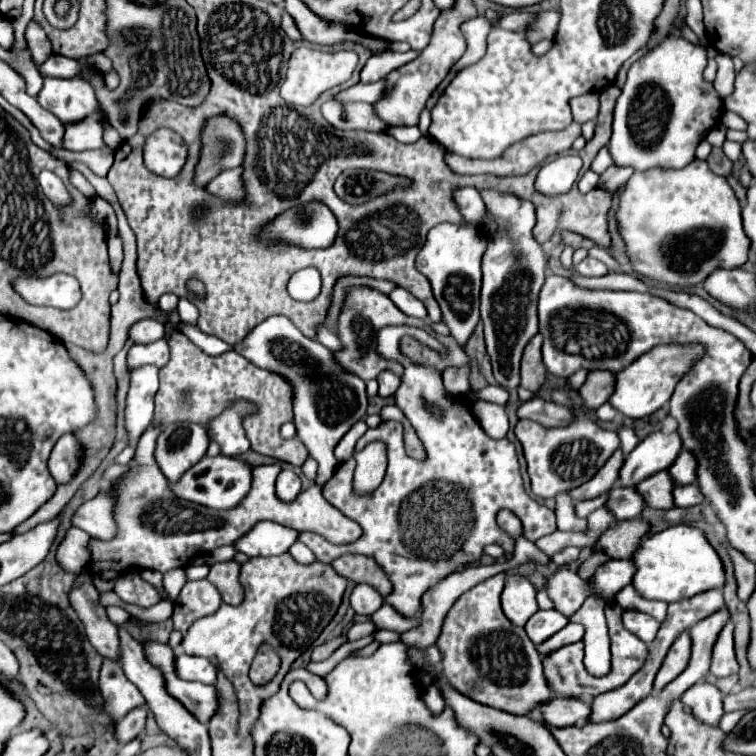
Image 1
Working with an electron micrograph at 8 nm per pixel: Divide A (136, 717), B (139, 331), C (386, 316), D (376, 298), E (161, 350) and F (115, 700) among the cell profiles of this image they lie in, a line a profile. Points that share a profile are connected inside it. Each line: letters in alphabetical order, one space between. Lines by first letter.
A
B
C D
E
F

